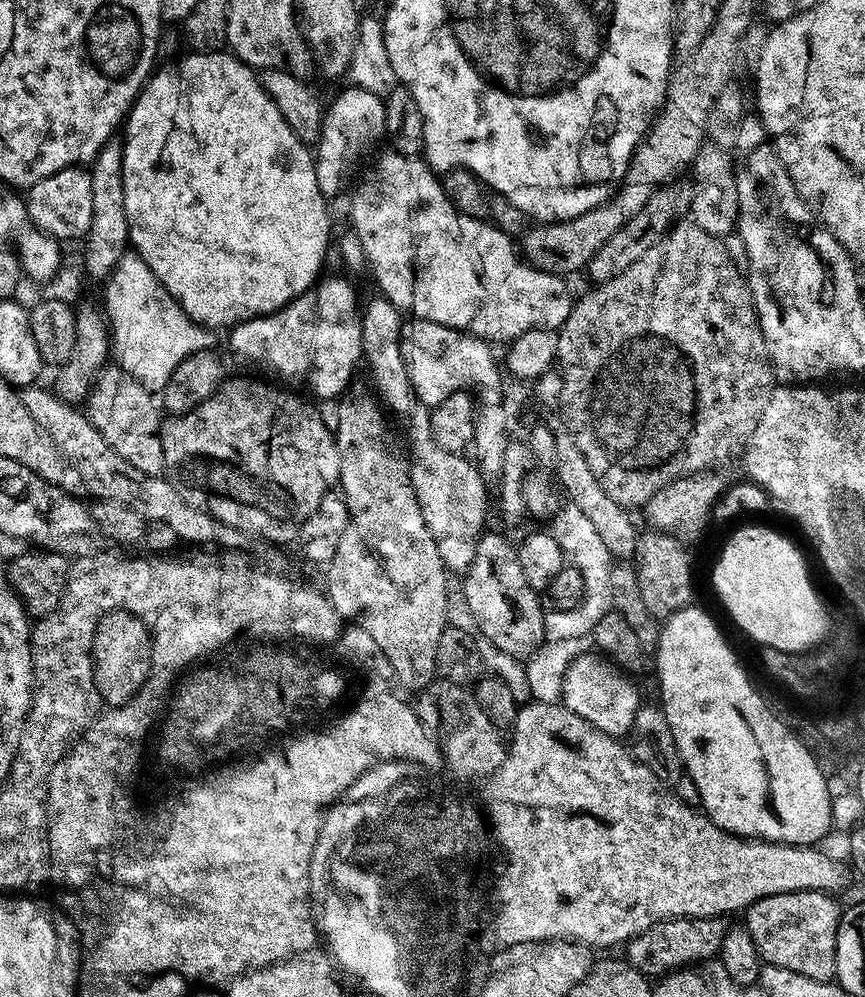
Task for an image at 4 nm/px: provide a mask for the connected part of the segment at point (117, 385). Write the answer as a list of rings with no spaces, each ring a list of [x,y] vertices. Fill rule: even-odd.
[[[105,366],[96,373],[91,383],[86,395],[87,404],[89,422],[117,454],[146,475],[165,475],[164,451],[160,441],[162,412],[153,393],[148,392],[132,376],[126,375],[119,366]]]

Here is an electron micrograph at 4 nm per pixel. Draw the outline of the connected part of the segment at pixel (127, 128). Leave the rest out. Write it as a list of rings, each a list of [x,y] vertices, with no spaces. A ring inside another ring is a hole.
[[[192,50],[189,53],[189,56],[153,71],[148,83],[140,89],[122,128],[122,186],[129,223],[128,238],[136,255],[146,262],[146,266],[150,266],[158,282],[195,324],[203,324],[213,330],[228,330],[252,316],[266,316],[285,308],[295,296],[301,296],[317,283],[324,255],[328,252],[328,208],[324,205],[327,204],[326,197],[320,193],[313,149],[303,144],[294,130],[290,130],[282,114],[278,114],[278,106],[274,106],[260,85],[259,75],[228,50]]]

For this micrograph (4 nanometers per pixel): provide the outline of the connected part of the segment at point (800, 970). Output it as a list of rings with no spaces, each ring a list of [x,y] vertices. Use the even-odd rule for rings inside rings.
[[[791,892],[790,894],[774,894],[770,898],[762,898],[746,909],[746,929],[753,939],[759,955],[765,965],[782,966],[786,970],[794,970],[798,974],[806,974],[806,978],[835,981],[836,978],[836,939],[840,925],[841,905],[836,905],[827,892]]]

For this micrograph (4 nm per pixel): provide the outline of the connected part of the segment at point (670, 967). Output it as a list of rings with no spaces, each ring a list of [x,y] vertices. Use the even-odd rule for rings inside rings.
[[[683,916],[673,920],[663,920],[650,926],[638,938],[638,945],[644,951],[644,956],[631,957],[630,963],[639,972],[656,978],[685,966],[700,966],[703,960],[715,961],[723,946],[723,939],[729,930],[729,925],[719,916]],[[657,975],[657,976],[656,976]],[[656,976],[656,977],[655,977]]]

